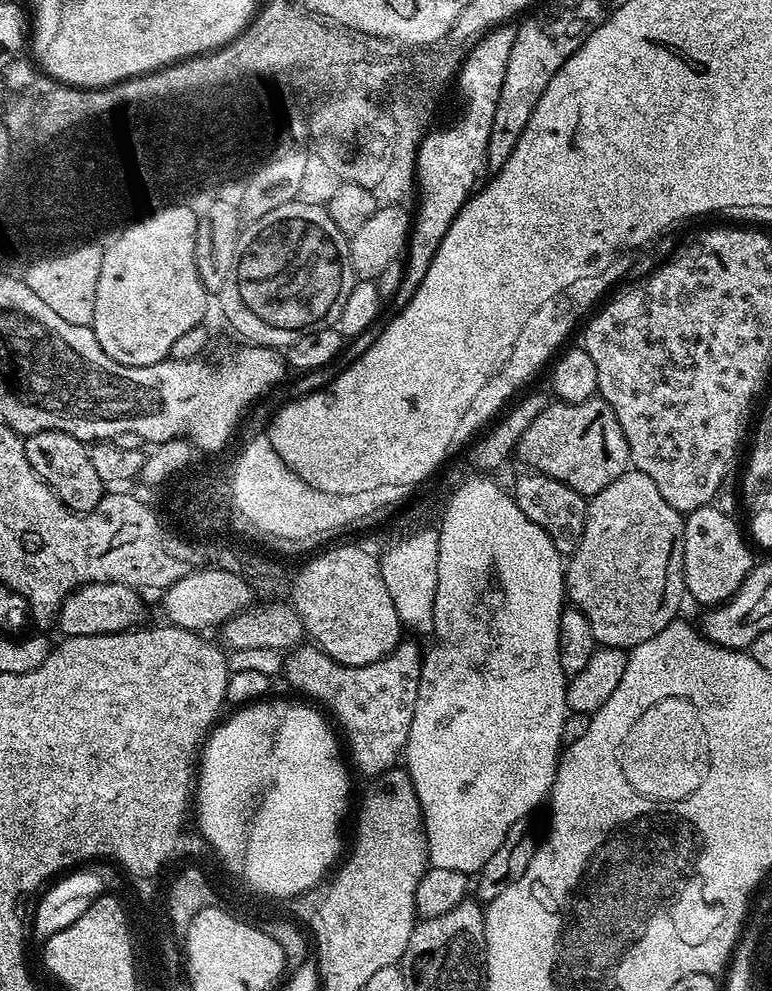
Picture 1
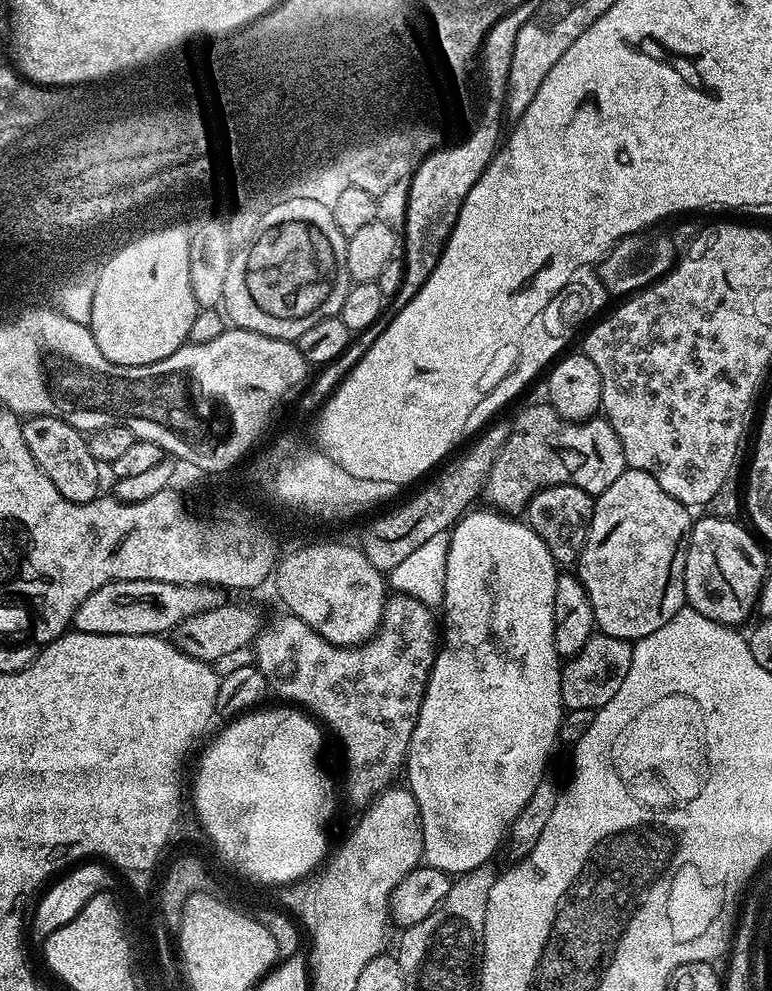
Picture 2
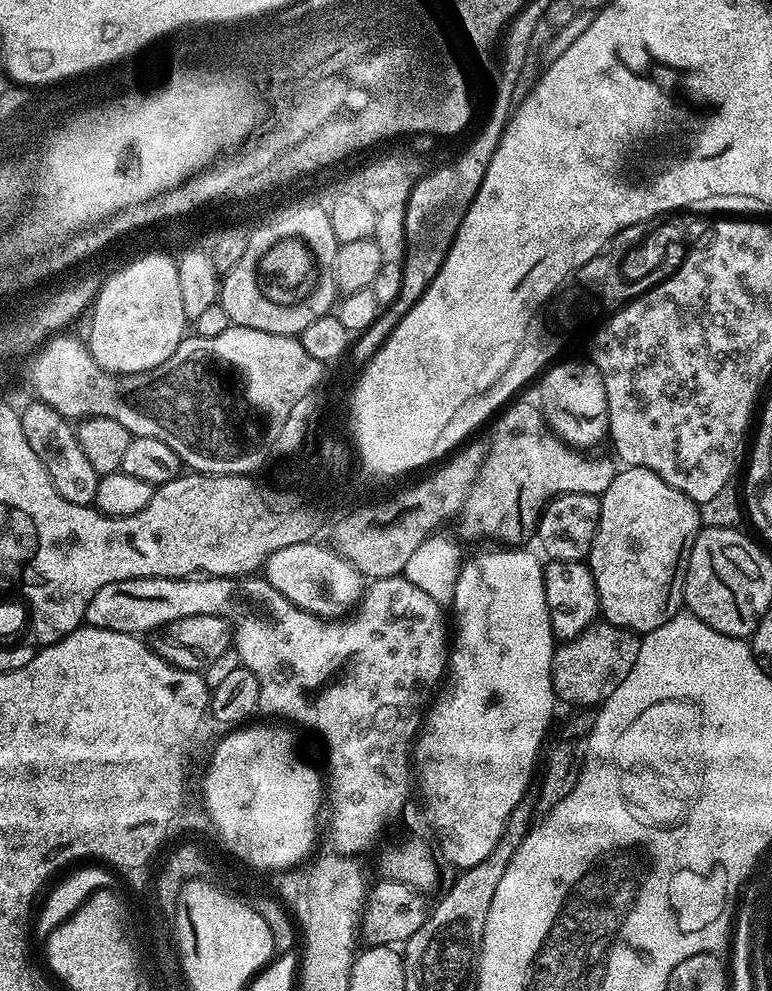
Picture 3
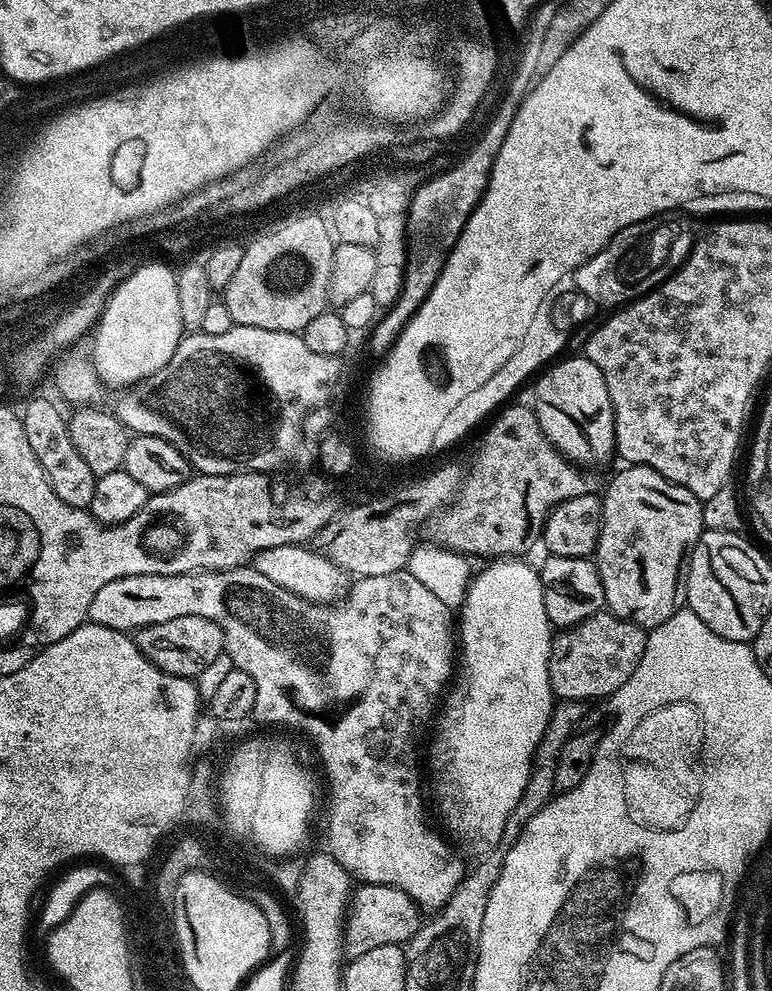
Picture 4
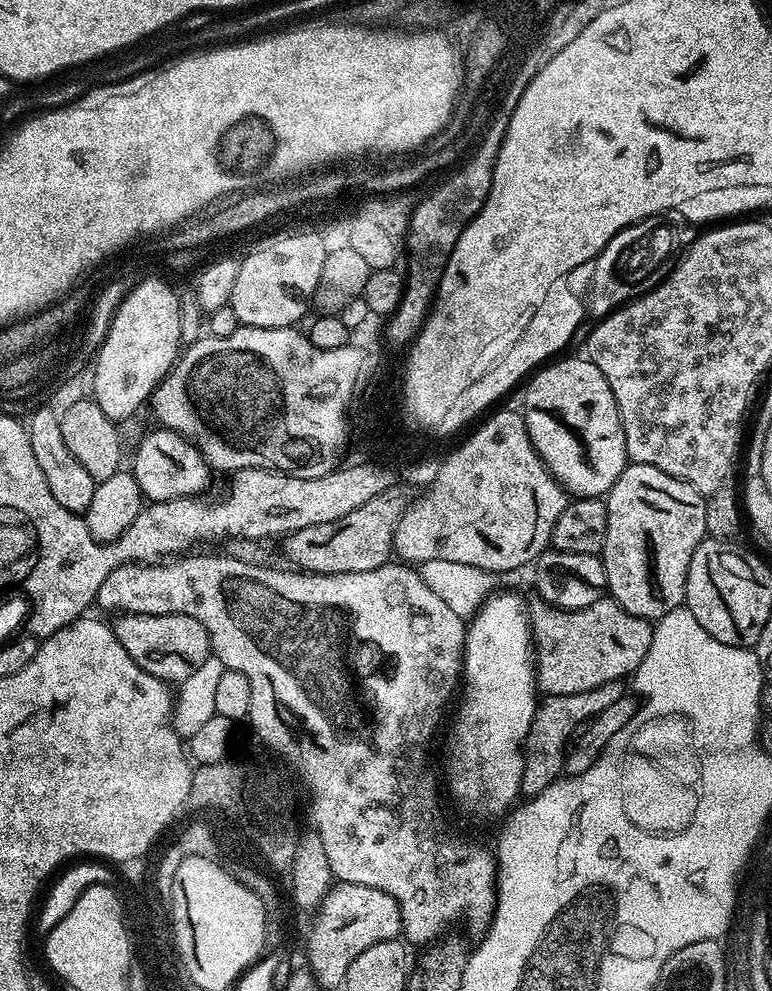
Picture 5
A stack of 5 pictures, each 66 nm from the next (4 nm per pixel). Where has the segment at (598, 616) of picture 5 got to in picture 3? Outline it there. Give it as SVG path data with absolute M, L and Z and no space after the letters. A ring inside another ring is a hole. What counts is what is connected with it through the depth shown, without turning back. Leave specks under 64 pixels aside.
M607 622L591 624L578 638L561 643L552 654L552 685L556 691L557 701L564 703L565 700L568 704L577 704L575 707L580 710L588 710L603 704L606 698L610 698L610 694L614 694L614 690L618 690L622 678L630 674L638 658L639 649L637 633L630 632L627 628L615 628Z

